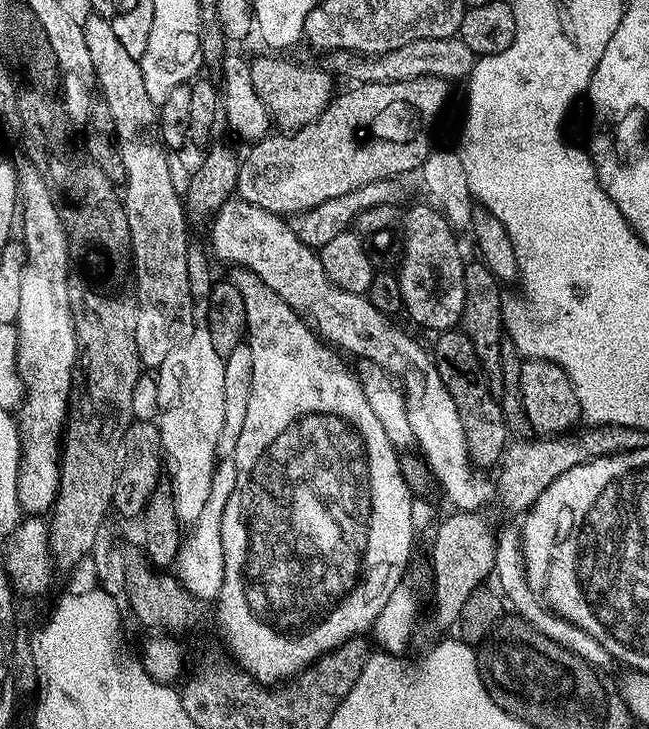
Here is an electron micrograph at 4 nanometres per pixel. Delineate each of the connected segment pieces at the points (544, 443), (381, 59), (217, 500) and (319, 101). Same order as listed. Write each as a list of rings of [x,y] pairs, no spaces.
[[[596,426],[592,432],[580,432],[577,436],[565,435],[563,438],[517,439],[509,443],[500,457],[498,471],[498,500],[501,500],[512,512],[527,513],[537,498],[544,493],[548,485],[548,468],[570,470],[575,464],[583,464],[597,456],[611,456],[623,452],[629,447],[629,429],[613,426]]]
[[[456,36],[442,38],[422,38],[414,42],[406,42],[406,46],[398,46],[398,50],[390,50],[379,56],[360,58],[353,66],[352,72],[360,82],[394,82],[395,80],[413,80],[423,76],[437,76],[449,82],[463,81],[472,73],[472,66],[478,57]]]
[[[224,458],[215,465],[213,485],[210,488],[210,496],[202,514],[198,515],[195,524],[191,525],[192,532],[183,537],[180,551],[174,563],[175,570],[180,571],[179,583],[185,593],[197,602],[215,601],[222,590],[222,578],[224,577],[224,555],[222,554],[222,514],[226,514],[226,502],[230,502],[230,494],[234,494],[234,482],[236,481],[236,461],[232,458]]]
[[[260,56],[255,61],[249,63],[250,78],[254,82],[254,90],[258,93],[258,98],[262,98],[262,106],[266,106],[271,123],[276,124],[277,129],[284,132],[297,132],[302,126],[314,122],[326,110],[326,106],[331,102],[334,95],[332,89],[331,71],[323,72],[320,68],[303,68],[300,64],[294,64],[290,60],[275,60],[272,56]]]

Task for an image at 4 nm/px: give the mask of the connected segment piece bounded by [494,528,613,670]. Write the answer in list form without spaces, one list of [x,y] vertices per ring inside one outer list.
[[[504,528],[501,532],[499,529],[496,536],[494,580],[497,580],[495,583],[498,585],[503,599],[510,605],[511,611],[513,608],[516,611],[513,613],[519,619],[527,621],[533,628],[546,634],[546,638],[550,638],[553,644],[562,646],[568,652],[573,652],[578,659],[592,665],[597,670],[603,670],[607,664],[613,663],[612,655],[608,653],[606,646],[602,646],[598,642],[598,638],[592,638],[590,634],[586,634],[586,630],[582,630],[574,622],[562,618],[557,612],[543,606],[541,597],[528,585],[528,575],[524,569],[524,550],[520,547],[520,532],[517,529]]]

